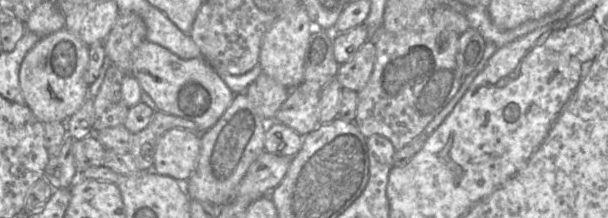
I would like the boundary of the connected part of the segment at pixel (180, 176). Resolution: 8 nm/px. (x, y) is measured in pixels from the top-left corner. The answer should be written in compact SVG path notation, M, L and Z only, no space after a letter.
M171 129L158 141L153 170L175 180L189 180L200 154L200 132Z

